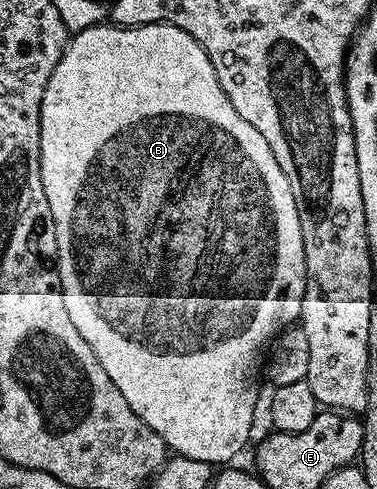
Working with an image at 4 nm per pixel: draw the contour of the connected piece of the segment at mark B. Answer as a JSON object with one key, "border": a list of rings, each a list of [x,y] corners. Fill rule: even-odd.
{"border":[[[147,23],[141,27],[117,27],[115,25],[94,25],[85,31],[75,32],[68,40],[68,48],[62,53],[54,73],[50,73],[50,81],[46,85],[46,93],[42,97],[42,113],[40,114],[42,125],[42,153],[40,154],[40,168],[42,169],[42,189],[46,189],[46,201],[50,201],[50,213],[54,217],[56,226],[56,258],[54,260],[60,273],[60,292],[64,294],[66,310],[70,313],[70,321],[74,321],[74,329],[82,333],[86,345],[94,349],[94,357],[102,361],[102,369],[106,369],[106,377],[114,381],[118,393],[126,397],[126,405],[162,437],[164,446],[175,454],[185,455],[194,461],[206,461],[213,465],[224,465],[232,459],[248,443],[252,435],[252,422],[256,419],[256,402],[260,399],[260,379],[262,383],[262,356],[272,340],[284,330],[293,326],[300,318],[302,309],[302,297],[304,296],[304,246],[302,245],[302,225],[298,221],[298,205],[294,205],[294,193],[290,193],[290,181],[286,181],[286,173],[282,173],[282,165],[274,161],[274,153],[270,153],[270,145],[266,145],[266,137],[250,125],[230,105],[230,97],[222,89],[218,81],[218,73],[214,73],[214,65],[210,65],[210,57],[182,29],[178,29],[169,23]]]}

